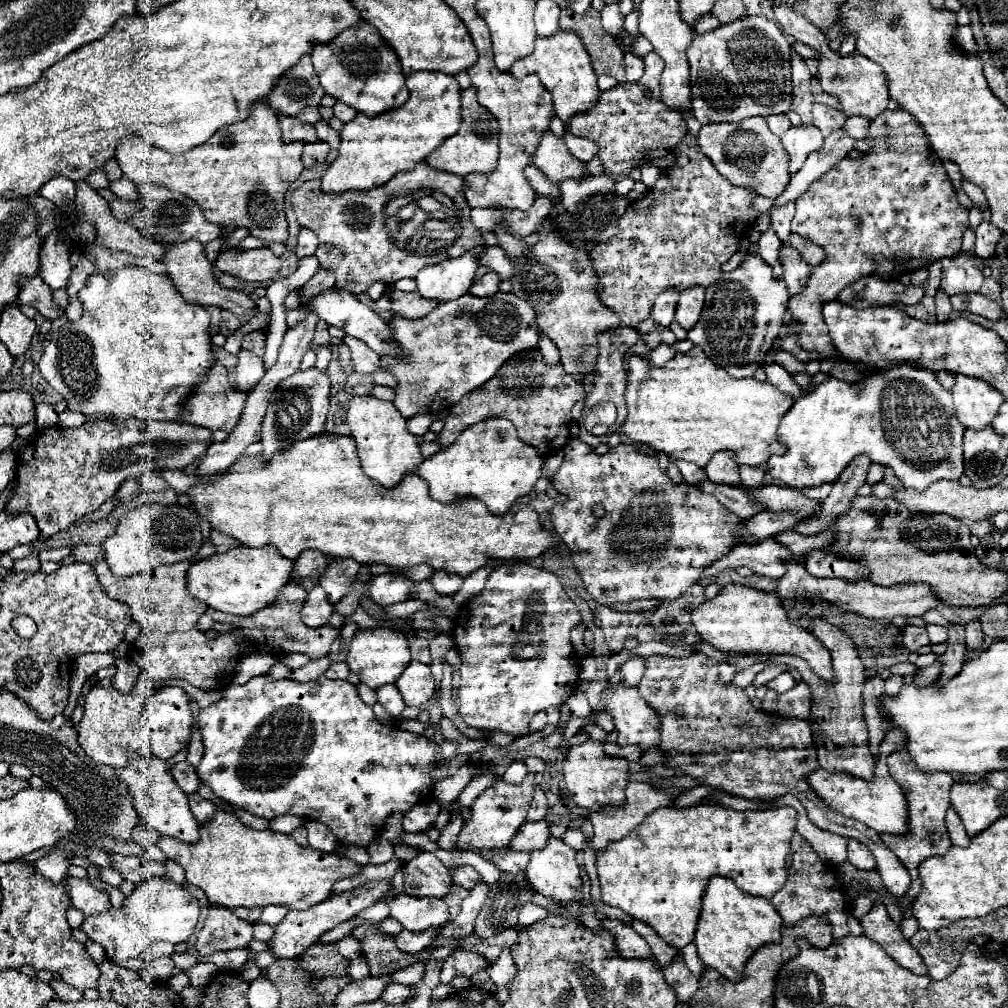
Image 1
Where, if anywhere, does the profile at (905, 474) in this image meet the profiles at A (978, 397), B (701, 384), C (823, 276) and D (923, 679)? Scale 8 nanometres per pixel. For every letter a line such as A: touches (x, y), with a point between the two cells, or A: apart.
A: touches (954, 412)
B: touches (778, 437)
C: touches (845, 380)
D: apart

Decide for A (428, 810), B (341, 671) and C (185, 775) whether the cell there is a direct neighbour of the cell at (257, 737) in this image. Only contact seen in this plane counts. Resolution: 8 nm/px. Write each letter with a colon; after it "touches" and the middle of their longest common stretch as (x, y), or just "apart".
A: touches (417, 804)
B: touches (333, 679)
C: touches (197, 775)

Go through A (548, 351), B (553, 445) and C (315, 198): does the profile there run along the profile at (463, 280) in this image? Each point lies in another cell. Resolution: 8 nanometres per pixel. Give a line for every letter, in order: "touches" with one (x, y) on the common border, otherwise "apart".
A: apart
B: apart
C: touches (447, 259)

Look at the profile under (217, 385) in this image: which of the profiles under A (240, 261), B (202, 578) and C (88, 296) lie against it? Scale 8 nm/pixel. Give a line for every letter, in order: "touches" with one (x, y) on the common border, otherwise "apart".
A: apart
B: apart
C: touches (195, 390)

